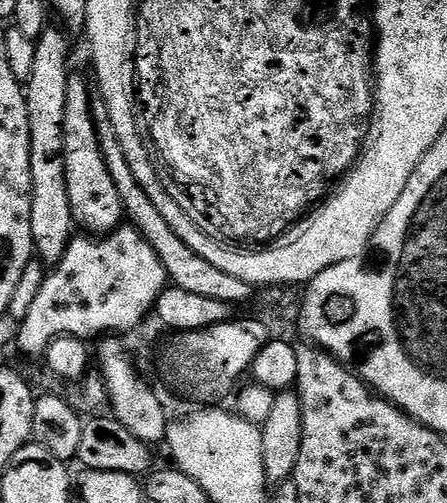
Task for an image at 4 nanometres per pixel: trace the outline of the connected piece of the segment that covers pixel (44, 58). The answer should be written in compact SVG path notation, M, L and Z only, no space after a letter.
M49 29L42 33L40 39L35 40L34 69L26 80L24 92L30 117L30 237L35 258L45 265L55 265L62 261L77 230L74 213L70 213L70 196L66 189L66 161L62 137L62 121L66 118L66 85L70 74L69 36L63 30L60 31Z

